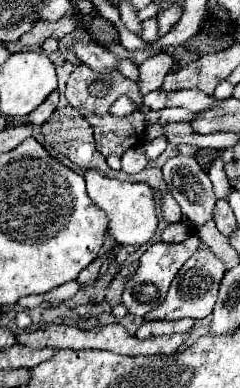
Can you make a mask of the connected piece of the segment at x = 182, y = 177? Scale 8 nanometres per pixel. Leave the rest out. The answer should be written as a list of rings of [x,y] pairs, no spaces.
[[[176,155],[162,167],[168,191],[182,207],[182,217],[194,231],[212,219],[216,195],[206,171],[190,155]]]

